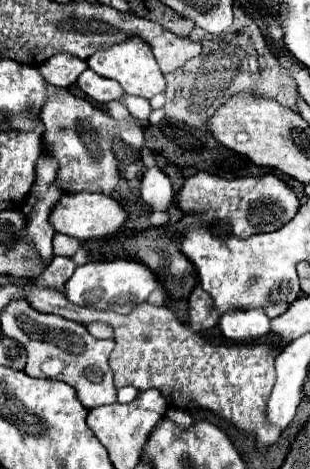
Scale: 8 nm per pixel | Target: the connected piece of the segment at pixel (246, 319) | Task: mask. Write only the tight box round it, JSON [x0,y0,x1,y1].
[219,309,271,341]

